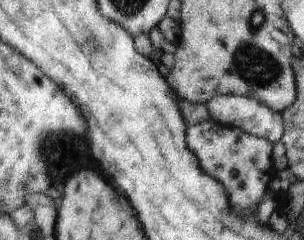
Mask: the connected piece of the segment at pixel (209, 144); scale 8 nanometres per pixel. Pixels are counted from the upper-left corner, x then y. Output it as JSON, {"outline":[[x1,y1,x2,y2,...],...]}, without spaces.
{"outline":[[209,118,200,124,187,125,186,144,200,162,200,168,224,186,228,204,236,214,256,213,258,204,270,192,270,184,276,178,277,169,272,162,272,142]]}

